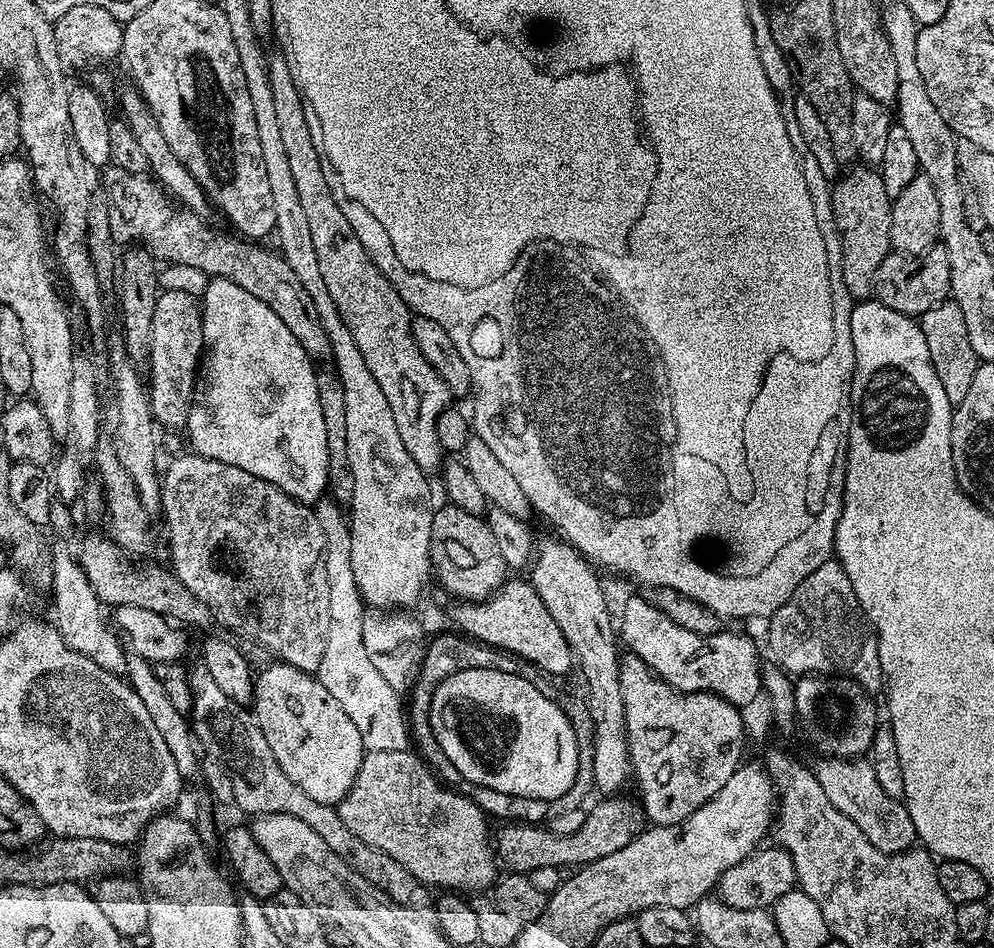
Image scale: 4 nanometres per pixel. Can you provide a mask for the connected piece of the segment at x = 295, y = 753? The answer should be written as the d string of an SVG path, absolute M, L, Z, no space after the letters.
M279 663L255 677L254 715L284 773L306 790L314 802L339 805L361 779L366 764L364 732L324 682L315 675L301 672L293 664Z

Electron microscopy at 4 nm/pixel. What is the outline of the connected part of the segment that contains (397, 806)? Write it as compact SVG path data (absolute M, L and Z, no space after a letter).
M373 751L366 764L366 775L359 789L360 797L357 800L349 799L339 809L341 818L350 830L356 832L358 838L406 866L406 870L410 870L424 884L437 884L438 887L444 888L440 890L463 890L465 893L476 892L479 888L491 889L497 883L498 877L496 878L497 857L494 855L494 840L493 837L492 840L488 837L489 817L475 804L471 795L463 796L462 793L447 788L428 769L427 762L422 757L415 756L413 752Z

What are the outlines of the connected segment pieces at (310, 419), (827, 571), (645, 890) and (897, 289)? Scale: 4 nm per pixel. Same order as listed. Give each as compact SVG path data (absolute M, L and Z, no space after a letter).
M217 275L215 278L207 281L208 285L204 288L204 296L202 295L202 311L204 313L204 346L206 355L202 360L202 396L204 392L204 405L193 407L188 414L188 423L186 425L186 433L192 438L192 444L199 455L206 458L214 458L218 462L226 462L230 466L238 466L242 470L246 470L250 474L254 474L258 478L262 478L278 486L282 491L289 492L295 500L309 506L315 505L317 501L325 495L328 485L328 439L326 438L326 418L324 417L324 407L320 401L318 392L318 382L316 381L317 369L312 368L314 364L313 357L298 342L298 338L290 330L290 326L286 326L286 322L282 322L282 318L278 318L278 314L274 314L274 310L264 300L259 300L247 292L241 284L237 284L235 280L228 280L227 277Z
M835 558L822 562L822 566L790 594L788 601L772 613L766 643L776 655L775 663L789 674L825 672L862 686L869 694L885 687L876 629L868 623L854 594L854 586L850 586L850 578L846 578L846 570Z
M741 763L735 774L722 786L719 796L706 802L690 818L677 824L657 824L648 826L637 834L622 849L608 857L585 864L572 876L563 881L556 889L555 899L576 900L580 911L580 920L584 924L593 924L596 930L606 927L613 920L639 914L645 908L674 907L691 909L700 903L717 887L726 870L738 866L747 856L765 843L764 835L769 835L774 824L774 785L767 771L756 764Z
M943 246L931 248L920 256L906 256L893 250L876 271L875 299L890 306L890 310L898 310L898 314L903 316L924 316L926 310L934 310L934 306L949 299L951 290L950 258Z

